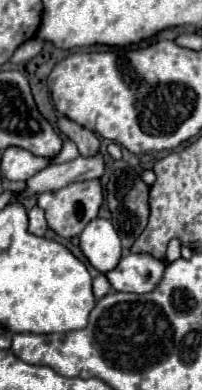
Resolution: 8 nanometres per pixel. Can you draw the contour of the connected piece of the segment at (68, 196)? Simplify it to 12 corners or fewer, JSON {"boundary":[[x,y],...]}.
{"boundary":[[76,181],[38,195],[50,229],[72,239],[98,215],[102,185]]}

